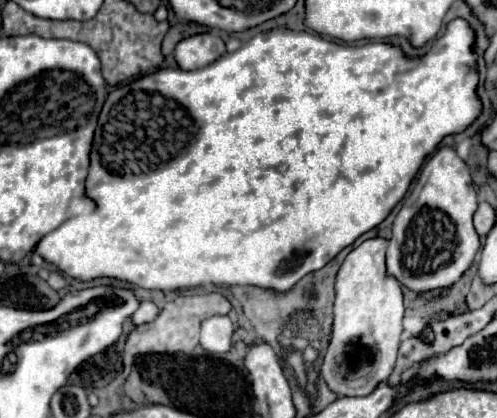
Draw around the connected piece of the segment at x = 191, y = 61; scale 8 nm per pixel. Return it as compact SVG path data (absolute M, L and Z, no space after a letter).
M195 34L181 40L175 48L175 60L183 70L197 70L225 54L225 42L211 34Z

